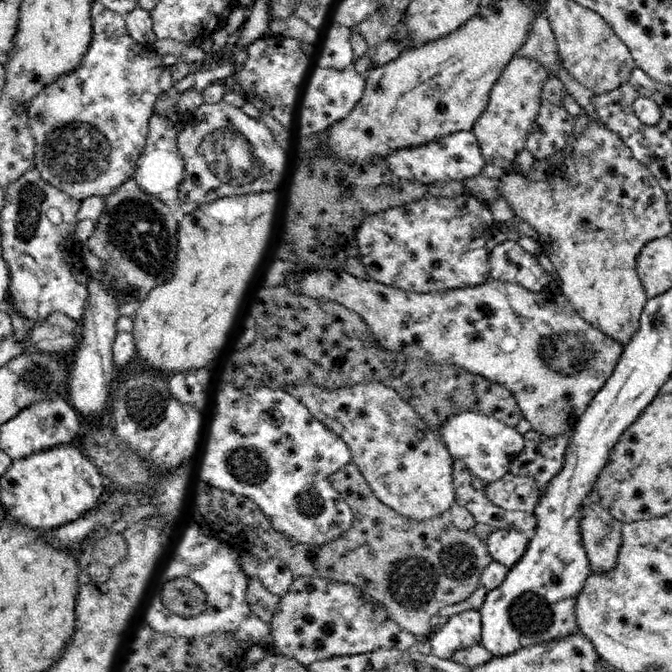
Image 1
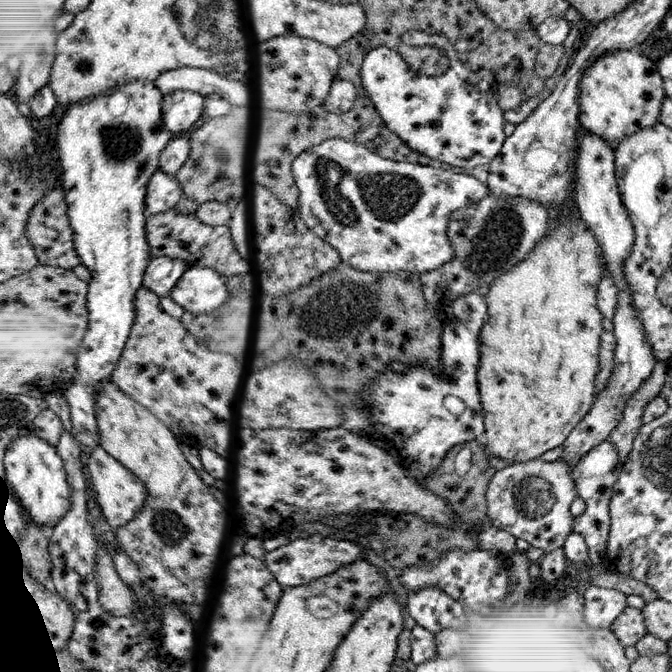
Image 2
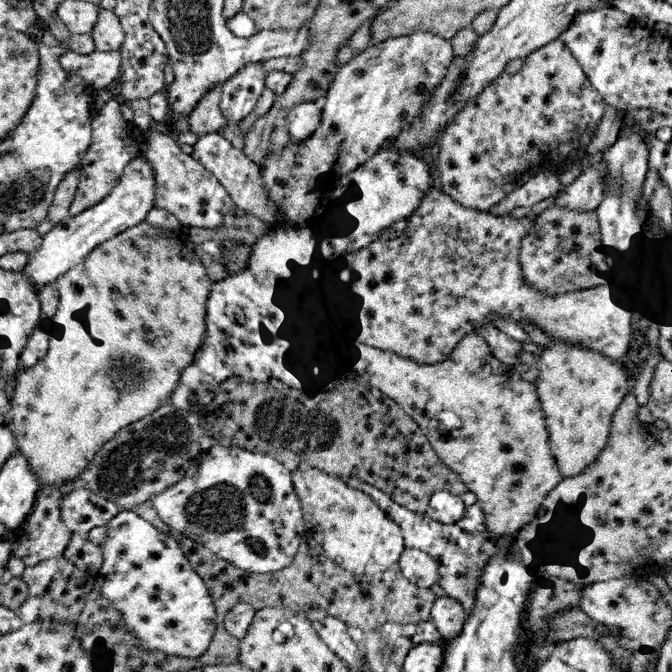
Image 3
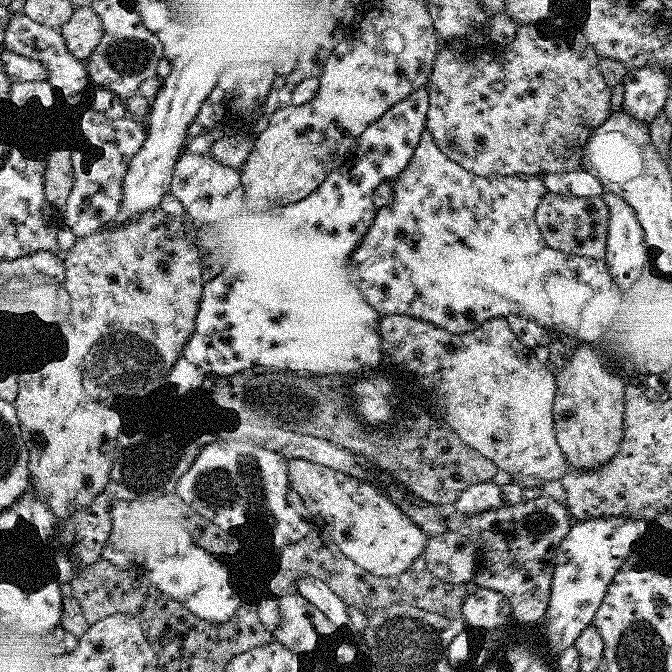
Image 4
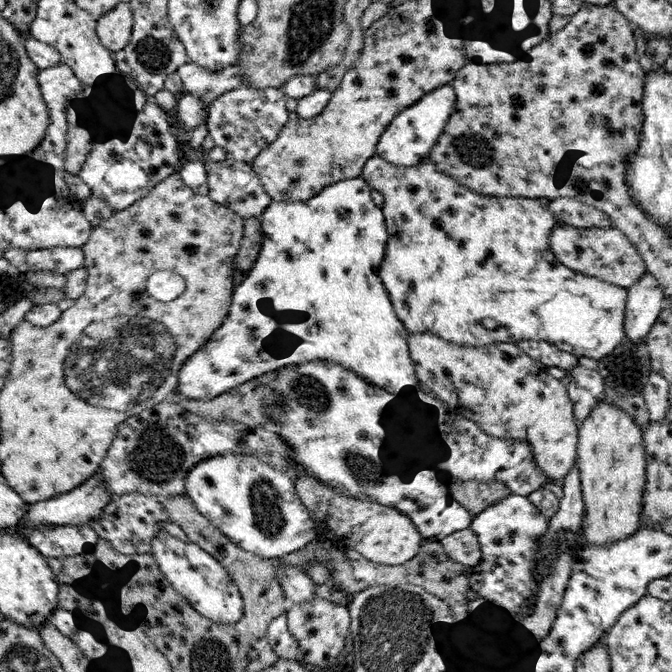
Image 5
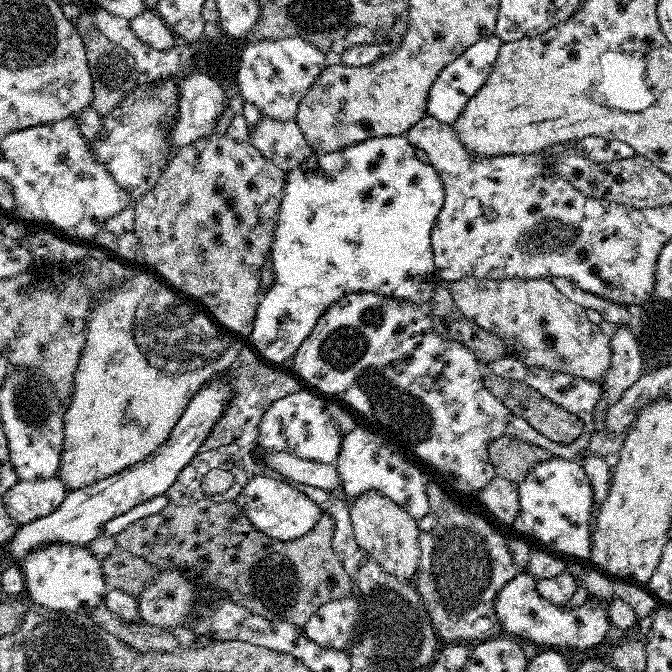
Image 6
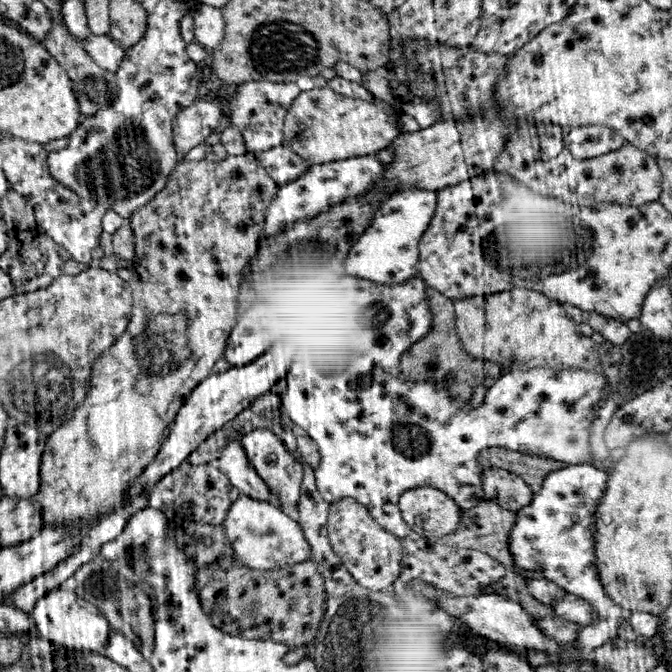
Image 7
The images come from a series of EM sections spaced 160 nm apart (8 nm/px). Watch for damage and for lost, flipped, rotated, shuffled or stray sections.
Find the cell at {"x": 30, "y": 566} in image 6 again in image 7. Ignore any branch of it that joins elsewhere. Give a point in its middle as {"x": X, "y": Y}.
{"x": 60, "y": 616}

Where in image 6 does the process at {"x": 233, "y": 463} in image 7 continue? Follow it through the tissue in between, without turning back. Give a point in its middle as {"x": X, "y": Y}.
{"x": 304, "y": 471}

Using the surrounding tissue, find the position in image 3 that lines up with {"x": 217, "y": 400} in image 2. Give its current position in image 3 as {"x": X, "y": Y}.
{"x": 461, "y": 399}

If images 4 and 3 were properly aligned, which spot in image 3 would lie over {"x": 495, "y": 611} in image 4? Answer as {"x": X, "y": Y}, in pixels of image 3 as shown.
{"x": 464, "y": 633}

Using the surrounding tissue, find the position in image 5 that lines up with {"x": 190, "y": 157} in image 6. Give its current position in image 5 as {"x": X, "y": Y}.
{"x": 158, "y": 204}

